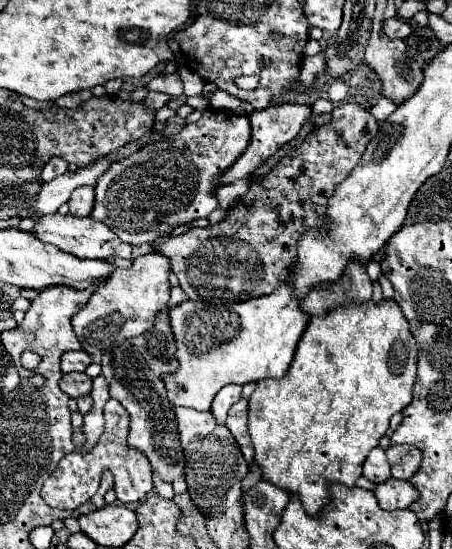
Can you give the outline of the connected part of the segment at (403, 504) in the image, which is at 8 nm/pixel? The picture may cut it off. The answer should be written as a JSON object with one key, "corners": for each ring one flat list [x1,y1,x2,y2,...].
{"corners":[[389,479,385,483,379,483,375,489,377,501,385,511,395,511,395,509,407,509,413,501,419,499,419,491,411,487,409,481,397,481]]}

